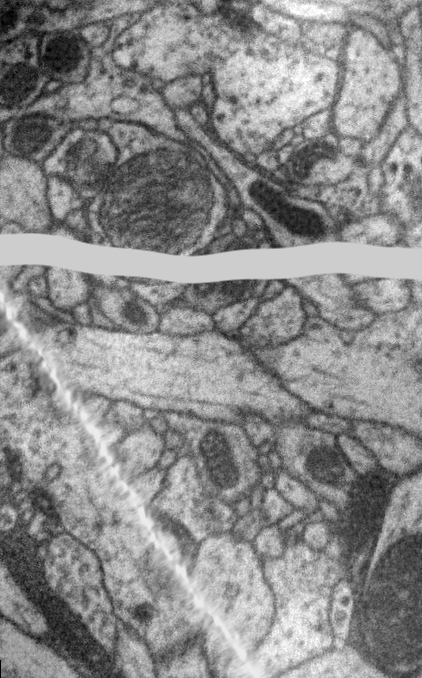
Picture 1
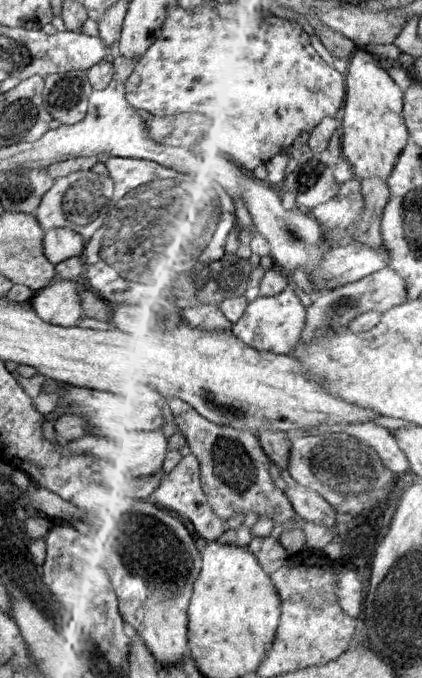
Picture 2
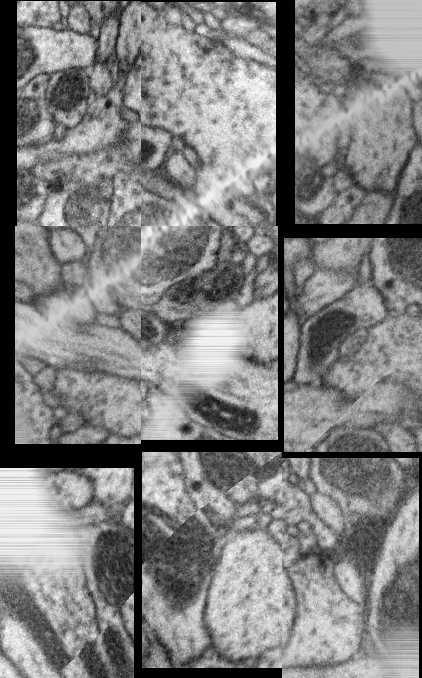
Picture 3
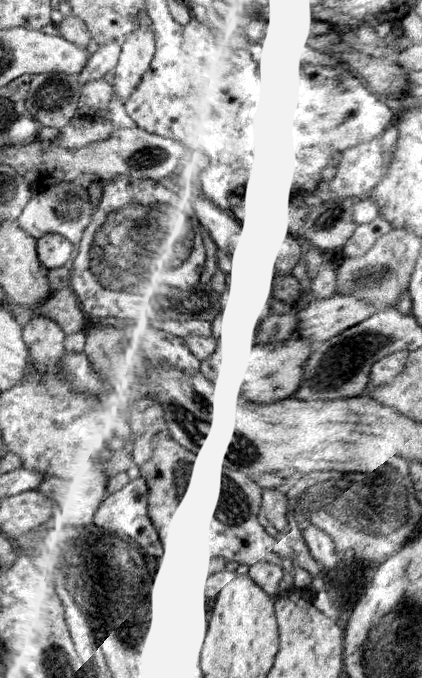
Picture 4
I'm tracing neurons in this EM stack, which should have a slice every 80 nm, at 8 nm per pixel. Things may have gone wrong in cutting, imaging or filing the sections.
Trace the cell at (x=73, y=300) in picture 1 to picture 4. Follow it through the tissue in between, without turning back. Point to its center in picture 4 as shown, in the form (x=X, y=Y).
(x=55, y=432)

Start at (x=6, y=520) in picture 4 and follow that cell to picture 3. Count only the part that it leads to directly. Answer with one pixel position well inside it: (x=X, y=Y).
(x=29, y=419)

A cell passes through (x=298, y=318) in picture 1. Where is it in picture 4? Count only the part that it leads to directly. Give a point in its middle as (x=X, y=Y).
(x=265, y=376)

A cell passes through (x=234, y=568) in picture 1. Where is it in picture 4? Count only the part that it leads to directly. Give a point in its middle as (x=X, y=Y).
(x=242, y=643)

